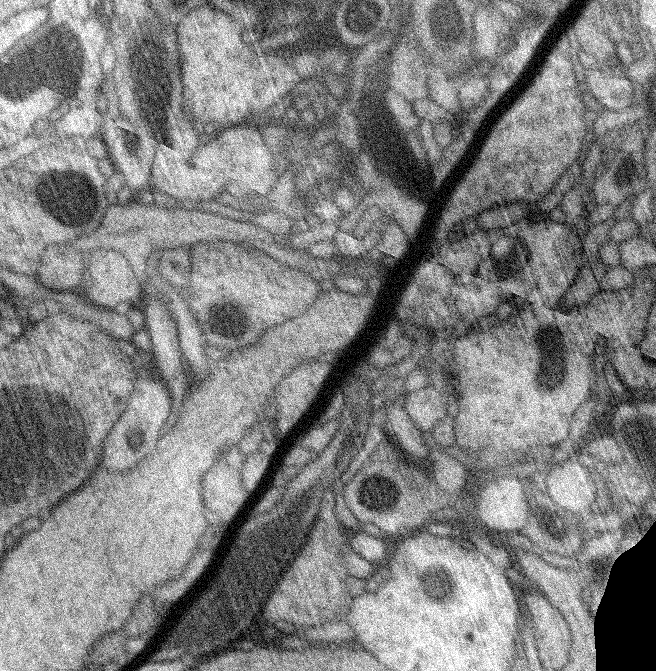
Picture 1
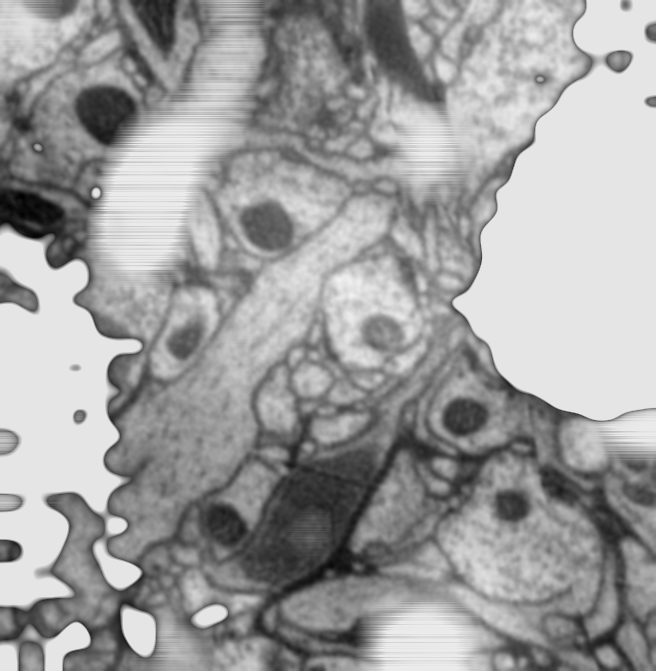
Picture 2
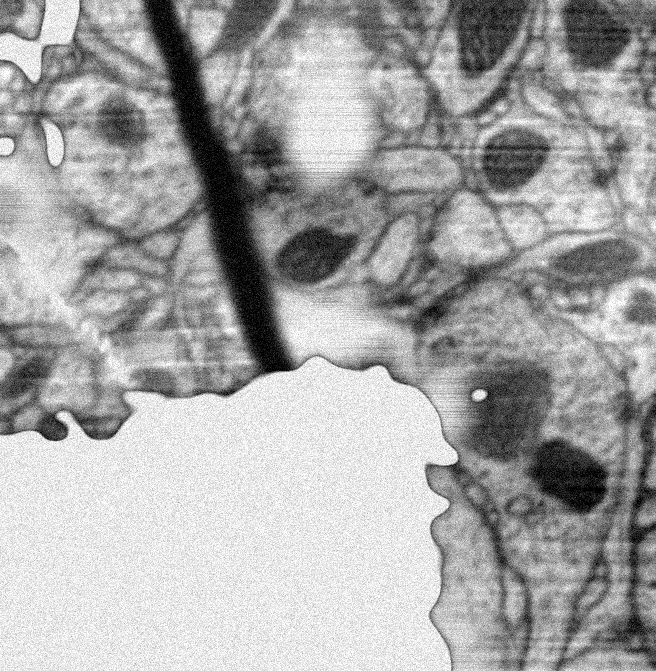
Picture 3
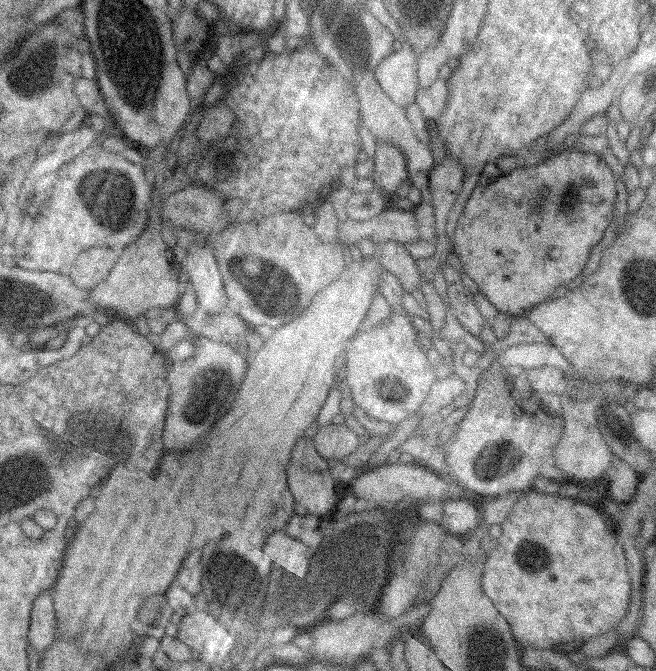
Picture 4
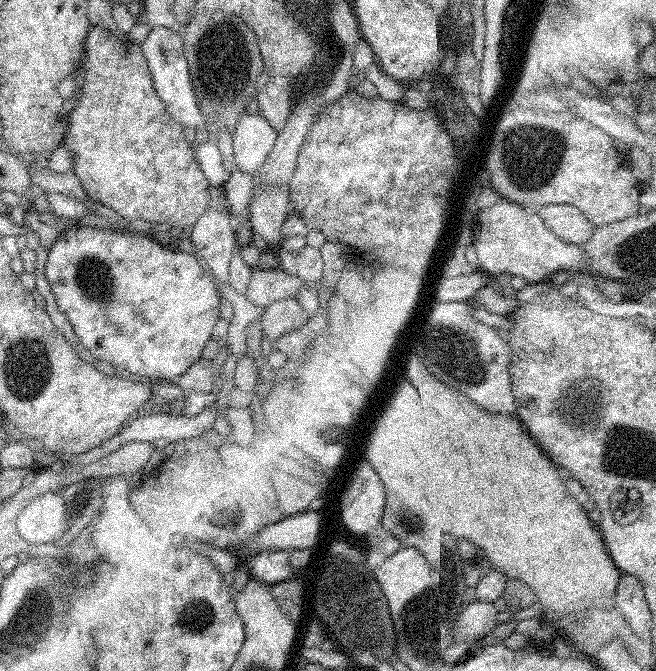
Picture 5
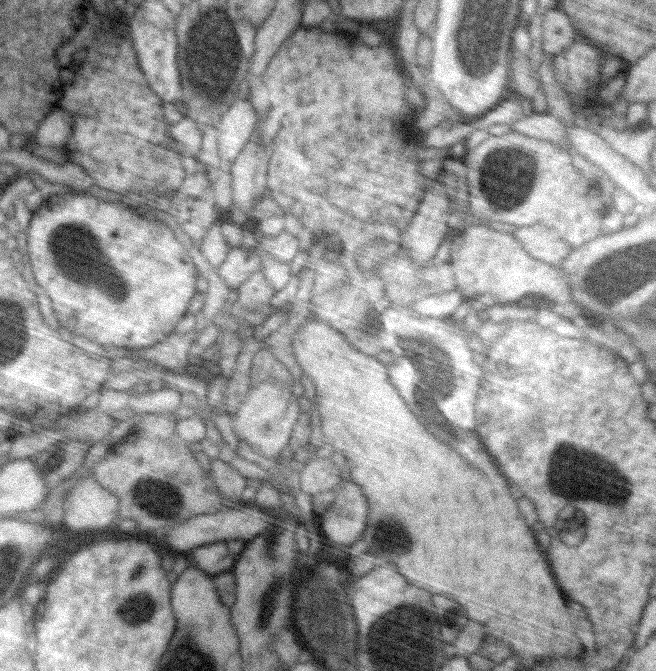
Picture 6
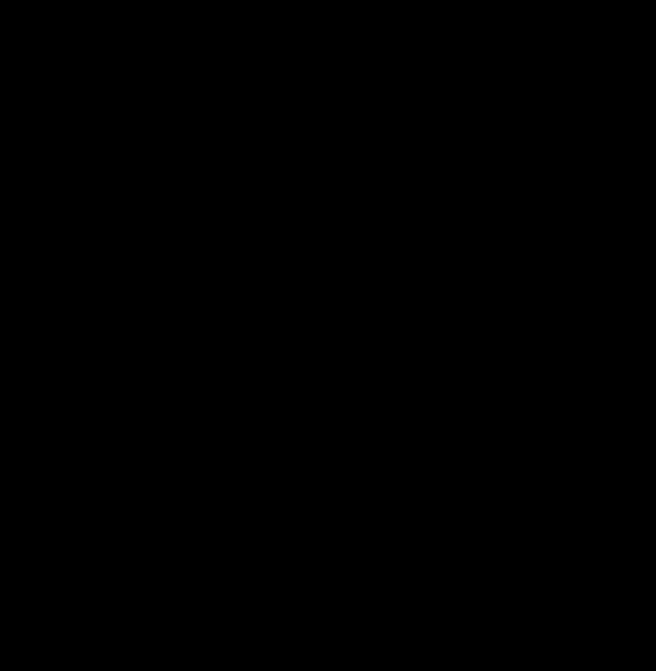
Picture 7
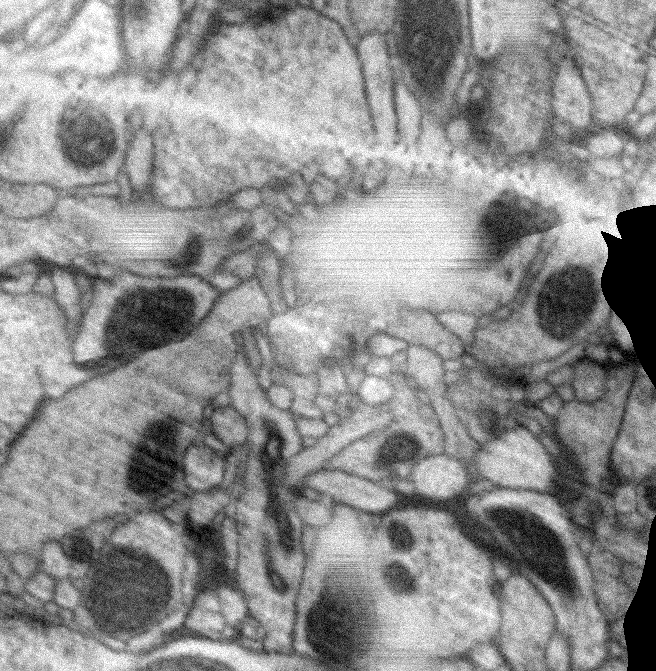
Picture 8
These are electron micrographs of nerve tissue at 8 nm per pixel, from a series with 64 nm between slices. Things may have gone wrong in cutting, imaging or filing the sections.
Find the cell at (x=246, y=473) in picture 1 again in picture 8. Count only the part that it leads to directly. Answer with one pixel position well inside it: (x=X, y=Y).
(x=227, y=425)

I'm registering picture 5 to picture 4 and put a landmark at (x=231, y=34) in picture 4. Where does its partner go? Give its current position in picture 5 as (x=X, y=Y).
(x=431, y=80)

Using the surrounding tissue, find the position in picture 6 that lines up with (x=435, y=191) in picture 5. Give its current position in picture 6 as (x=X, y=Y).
(x=379, y=130)

